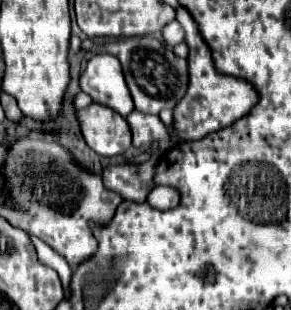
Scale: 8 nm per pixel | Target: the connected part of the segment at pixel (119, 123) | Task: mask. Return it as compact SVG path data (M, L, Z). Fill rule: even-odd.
M93 103L79 111L79 121L87 145L97 155L117 157L131 147L129 123L113 109Z

